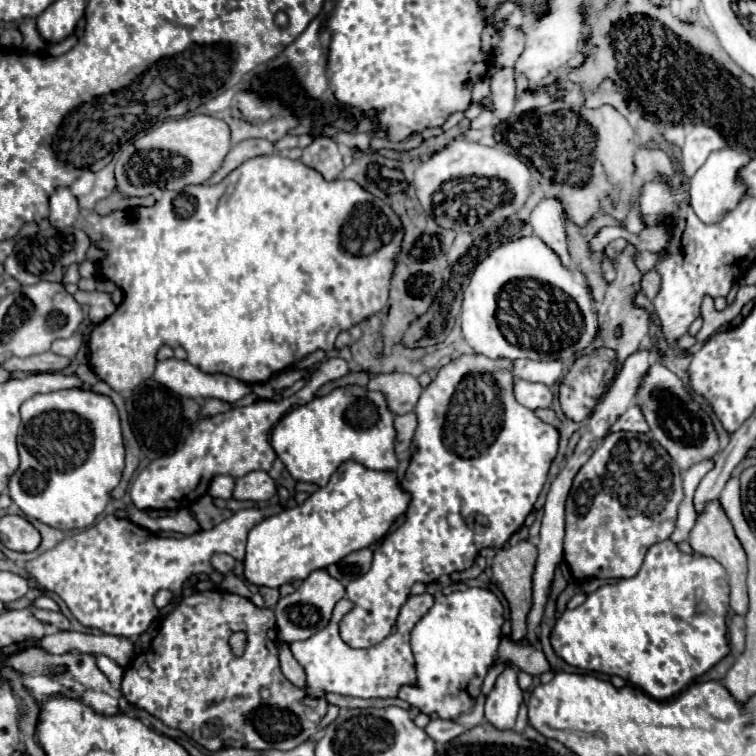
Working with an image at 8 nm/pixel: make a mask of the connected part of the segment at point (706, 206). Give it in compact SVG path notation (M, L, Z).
M720 149L714 151L708 161L698 169L698 173L690 179L690 205L694 207L694 213L704 223L718 223L728 211L732 211L742 197L746 195L746 185L738 179L738 173L750 163L750 157L744 153L738 153L734 149Z

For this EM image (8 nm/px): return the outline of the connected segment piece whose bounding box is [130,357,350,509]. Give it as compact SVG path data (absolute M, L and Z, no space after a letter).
M332 357L324 363L320 363L314 373L310 375L308 383L294 393L292 397L286 397L282 401L256 401L250 407L238 407L230 409L226 413L202 419L198 427L186 437L184 445L172 453L170 457L160 457L152 461L148 467L144 467L138 477L134 479L130 487L132 503L138 509L180 509L190 507L198 497L208 493L210 481L216 475L232 475L242 477L250 471L270 471L276 453L268 441L270 429L284 417L286 411L294 407L294 403L308 403L316 389L322 387L328 381L334 381L338 377L344 377L350 373L350 367L344 359Z

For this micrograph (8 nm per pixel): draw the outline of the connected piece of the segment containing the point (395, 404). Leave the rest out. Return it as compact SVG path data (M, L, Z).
M380 373L370 375L370 381L366 385L368 391L380 391L386 397L388 409L394 415L410 413L422 393L422 387L416 377L406 373Z

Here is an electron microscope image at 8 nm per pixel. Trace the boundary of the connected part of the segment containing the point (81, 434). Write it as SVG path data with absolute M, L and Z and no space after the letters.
M68 389L54 393L40 393L30 397L20 407L22 423L18 429L18 453L20 467L8 479L8 491L12 501L30 519L38 519L50 527L68 531L84 529L106 509L112 489L118 485L124 469L124 445L120 433L118 409L110 397L84 391Z

